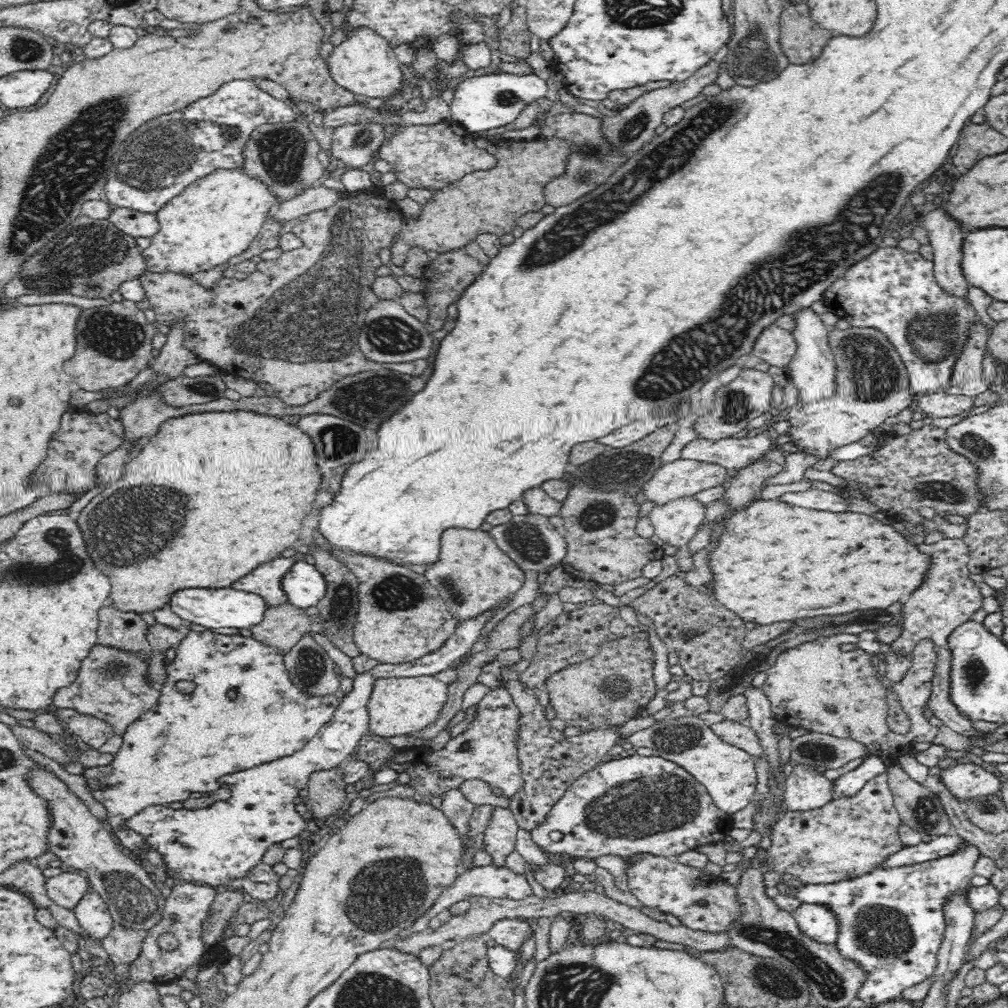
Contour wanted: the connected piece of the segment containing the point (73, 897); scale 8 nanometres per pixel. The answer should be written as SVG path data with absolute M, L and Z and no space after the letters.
M66 869L58 876L45 880L45 889L52 902L70 910L73 910L84 895L92 892L90 885L88 876L83 872L69 872Z

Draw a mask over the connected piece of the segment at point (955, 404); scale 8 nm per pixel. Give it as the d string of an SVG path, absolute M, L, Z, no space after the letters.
M923 394L915 398L915 405L920 411L932 414L933 418L952 418L968 412L974 402L970 396L956 396L956 394Z

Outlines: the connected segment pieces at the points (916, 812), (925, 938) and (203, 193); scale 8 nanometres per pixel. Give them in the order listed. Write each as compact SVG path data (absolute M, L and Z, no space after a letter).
M900 764L887 770L890 772L889 788L902 823L932 838L949 836L953 825L938 797L924 785L910 779Z
M976 848L958 852L954 856L946 856L935 860L926 860L918 864L887 866L853 880L836 884L811 884L799 888L795 896L805 904L816 904L826 908L833 914L837 924L837 938L834 944L837 954L845 963L852 964L863 972L863 979L856 989L853 998L865 1002L866 1006L888 1004L901 1000L901 994L935 975L940 966L939 952L941 950L946 930L941 902L945 896L953 893L958 887L970 885L975 876L973 866L978 860L979 851Z
M218 171L214 172L214 174L211 174L210 176L207 176L204 180L199 180L198 183L192 184L186 192L183 192L180 196L176 196L175 199L172 199L170 203L166 204L164 208L161 208L154 214L159 222L160 229L156 233L156 236L152 236L152 238L150 238L150 245L141 252L145 262L145 269L139 274L138 278L144 275L160 274L165 272L172 272L190 277L192 274L210 270L211 268L242 254L242 252L246 252L248 248L256 242L256 238L258 238L260 230L262 230L262 226L264 224L265 214L272 206L274 206L274 204L275 200L273 199L272 194L270 194L263 186L260 186L260 182L250 178L245 171Z

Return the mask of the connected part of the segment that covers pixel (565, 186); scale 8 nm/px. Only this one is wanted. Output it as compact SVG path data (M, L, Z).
M575 112L572 114L562 113L551 117L545 124L543 135L545 138L551 138L552 136L566 137L566 139L574 141L565 174L554 178L542 189L547 204L559 207L580 198L583 194L602 184L614 172L614 169L626 160L621 156L615 156L609 150L609 146L603 141L599 131L602 121L594 118L594 116Z

